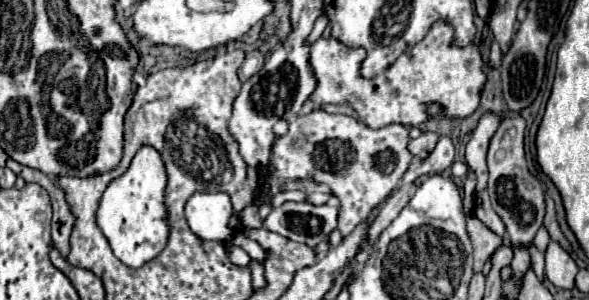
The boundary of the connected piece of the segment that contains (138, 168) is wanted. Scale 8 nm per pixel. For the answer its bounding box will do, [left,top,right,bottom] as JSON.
[98,146,168,268]

